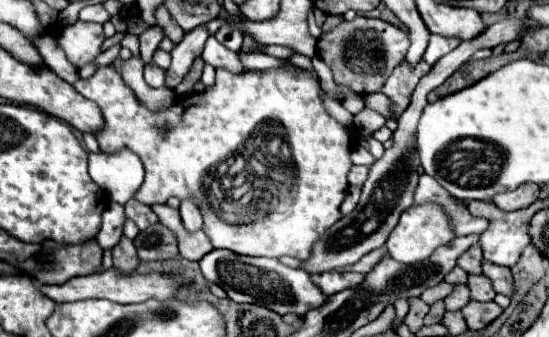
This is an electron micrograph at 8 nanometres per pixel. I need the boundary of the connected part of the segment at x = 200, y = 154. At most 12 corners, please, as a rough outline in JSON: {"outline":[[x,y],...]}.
{"outline":[[114,65],[73,86],[134,199],[190,199],[238,255],[308,259],[354,133],[294,65],[216,69],[150,111]]}

